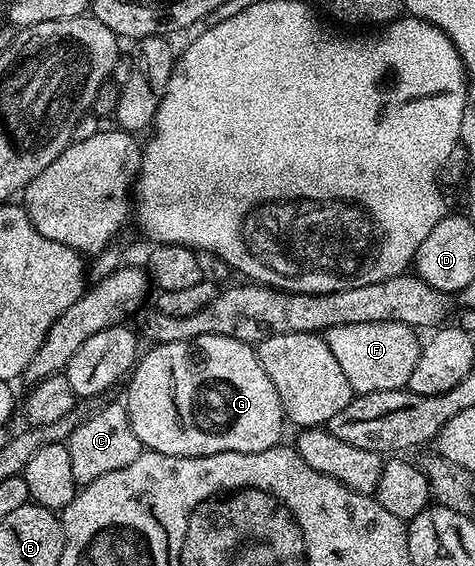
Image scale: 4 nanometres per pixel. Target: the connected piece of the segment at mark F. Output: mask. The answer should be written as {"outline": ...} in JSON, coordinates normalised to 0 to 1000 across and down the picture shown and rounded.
{"outline":[[[760,571],[758,574],[707,574],[682,588],[699,631],[716,643],[724,666],[747,698],[773,698],[794,691],[842,691],[861,678],[867,652],[876,652],[884,618],[882,587],[848,571]]]}

